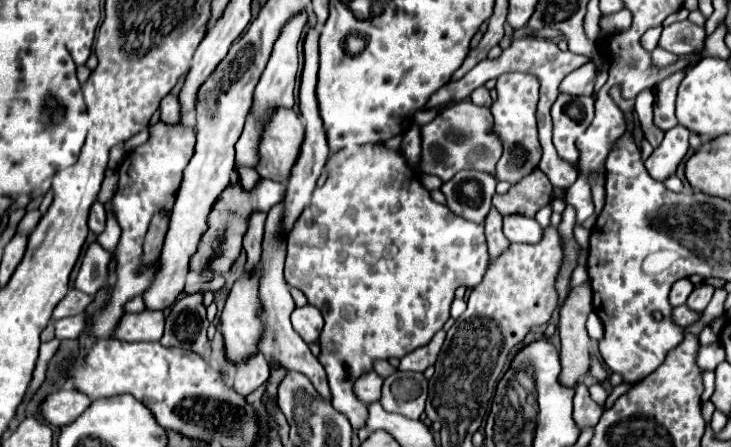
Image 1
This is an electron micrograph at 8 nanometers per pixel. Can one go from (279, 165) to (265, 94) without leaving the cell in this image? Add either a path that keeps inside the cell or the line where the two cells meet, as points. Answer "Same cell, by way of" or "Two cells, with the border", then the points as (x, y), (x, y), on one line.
Two cells, with the border (255, 170), (259, 161), (259, 146), (262, 135), (267, 130), (273, 112), (279, 108), (292, 108)

